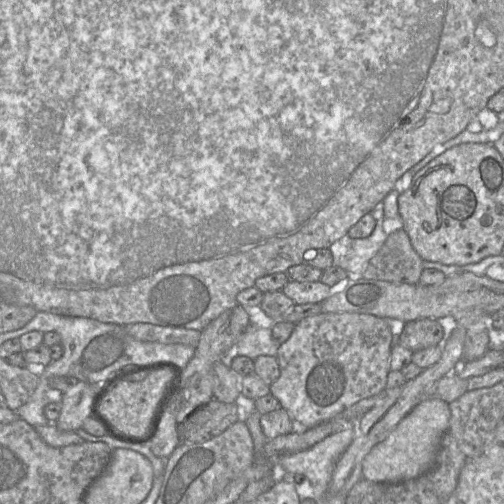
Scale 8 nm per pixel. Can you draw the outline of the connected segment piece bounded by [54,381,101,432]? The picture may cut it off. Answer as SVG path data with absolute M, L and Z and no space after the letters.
M78 381L62 395L61 411L54 423L59 430L75 432L82 428L84 421L90 417L92 399L98 392L100 384L94 386Z

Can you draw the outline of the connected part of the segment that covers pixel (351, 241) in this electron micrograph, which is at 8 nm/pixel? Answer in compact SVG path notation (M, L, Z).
M379 202L371 211L376 225L366 238L351 238L347 234L331 244L329 250L333 256L333 266L338 266L350 275L361 274L368 261L380 250L388 235L383 230L383 203Z

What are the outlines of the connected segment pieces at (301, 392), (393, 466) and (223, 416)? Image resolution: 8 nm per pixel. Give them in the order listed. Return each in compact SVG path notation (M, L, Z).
M318 313L295 324L291 336L278 348L280 376L270 385L273 395L293 419L297 429L310 429L340 415L357 402L378 396L386 388L391 348L396 340L394 324L369 314Z
M438 398L416 405L362 462L362 479L376 483L398 483L417 478L435 464L443 435L449 427L450 406Z
M215 398L191 413L178 425L180 443L202 443L238 421L236 403L224 403Z

